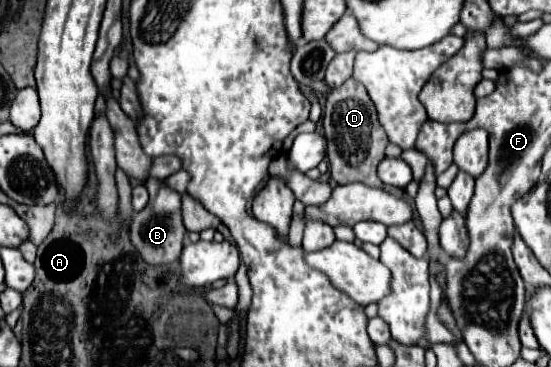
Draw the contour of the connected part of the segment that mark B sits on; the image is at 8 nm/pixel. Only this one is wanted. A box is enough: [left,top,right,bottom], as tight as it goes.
[129,178,187,266]

